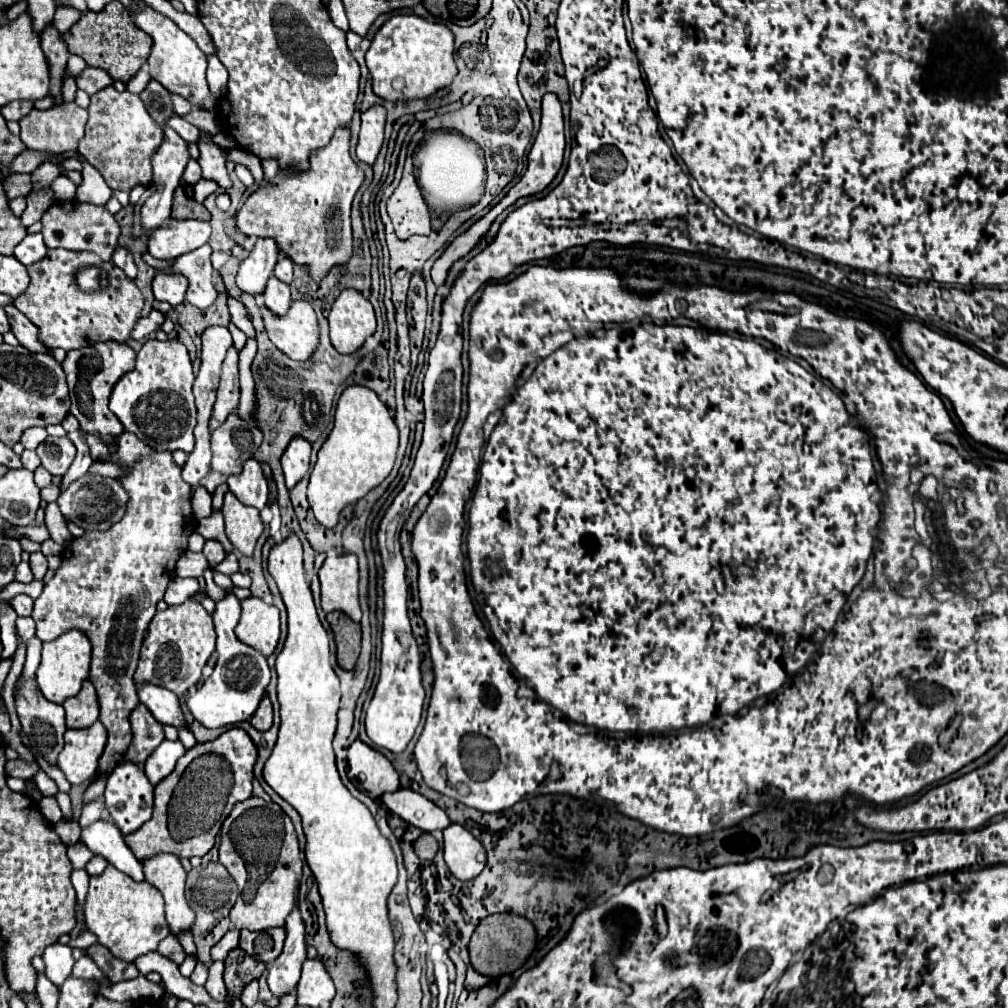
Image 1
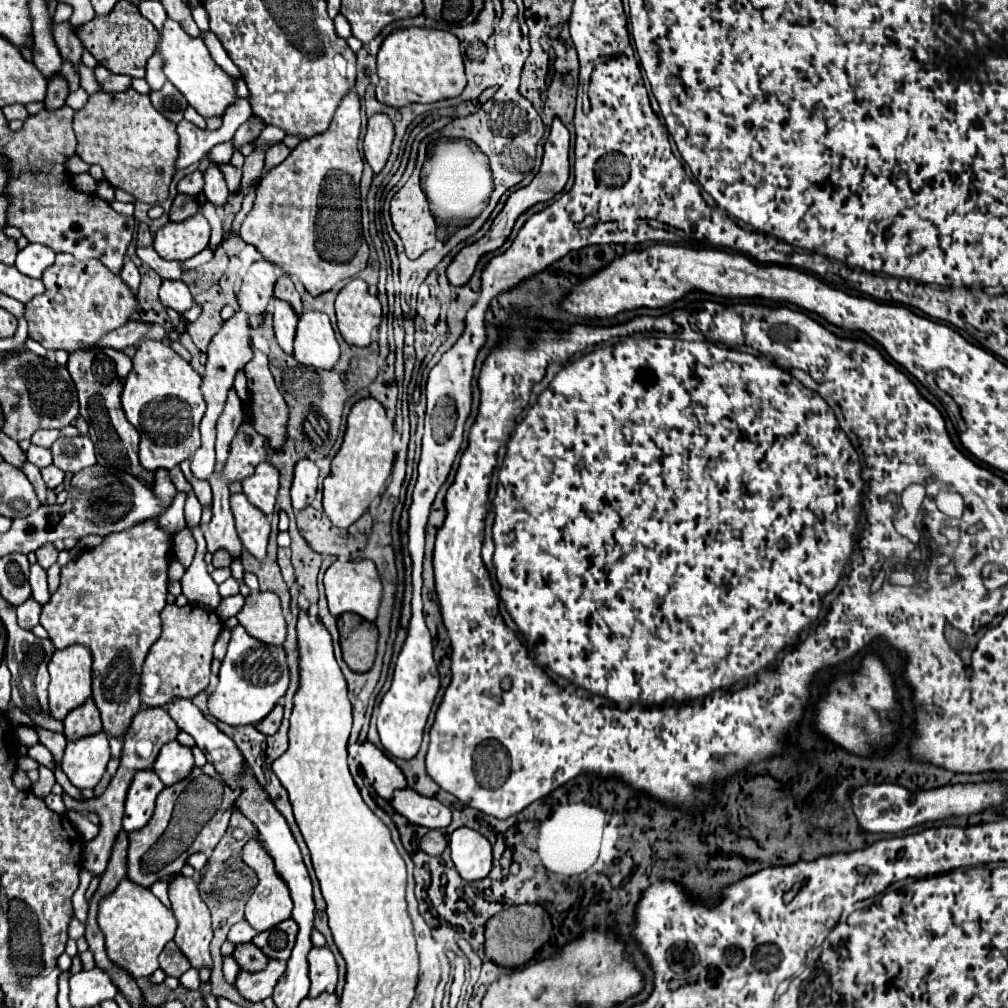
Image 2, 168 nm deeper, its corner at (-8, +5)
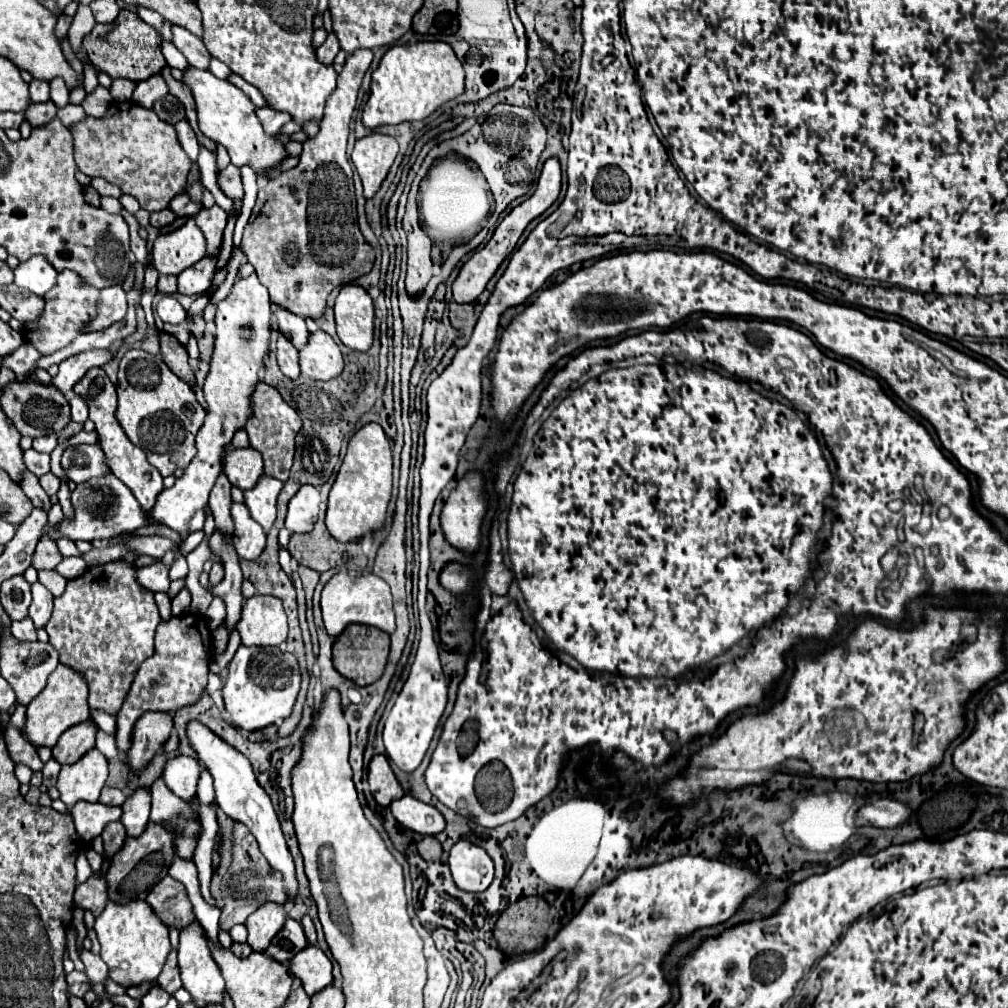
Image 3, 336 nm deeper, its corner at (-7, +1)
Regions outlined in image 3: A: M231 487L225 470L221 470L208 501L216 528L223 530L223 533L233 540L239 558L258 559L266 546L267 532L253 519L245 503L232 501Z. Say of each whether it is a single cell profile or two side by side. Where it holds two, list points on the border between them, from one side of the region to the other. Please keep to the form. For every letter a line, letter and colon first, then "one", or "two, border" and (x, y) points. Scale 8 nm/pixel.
A: two, border (233, 502), (229, 506), (233, 524), (233, 532), (230, 537)

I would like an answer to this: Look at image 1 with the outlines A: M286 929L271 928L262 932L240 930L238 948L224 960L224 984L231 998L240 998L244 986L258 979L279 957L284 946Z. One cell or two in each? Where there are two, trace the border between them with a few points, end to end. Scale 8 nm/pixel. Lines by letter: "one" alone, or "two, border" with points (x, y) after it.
A: two, border (238, 948), (240, 947), (252, 957), (263, 961), (268, 966)

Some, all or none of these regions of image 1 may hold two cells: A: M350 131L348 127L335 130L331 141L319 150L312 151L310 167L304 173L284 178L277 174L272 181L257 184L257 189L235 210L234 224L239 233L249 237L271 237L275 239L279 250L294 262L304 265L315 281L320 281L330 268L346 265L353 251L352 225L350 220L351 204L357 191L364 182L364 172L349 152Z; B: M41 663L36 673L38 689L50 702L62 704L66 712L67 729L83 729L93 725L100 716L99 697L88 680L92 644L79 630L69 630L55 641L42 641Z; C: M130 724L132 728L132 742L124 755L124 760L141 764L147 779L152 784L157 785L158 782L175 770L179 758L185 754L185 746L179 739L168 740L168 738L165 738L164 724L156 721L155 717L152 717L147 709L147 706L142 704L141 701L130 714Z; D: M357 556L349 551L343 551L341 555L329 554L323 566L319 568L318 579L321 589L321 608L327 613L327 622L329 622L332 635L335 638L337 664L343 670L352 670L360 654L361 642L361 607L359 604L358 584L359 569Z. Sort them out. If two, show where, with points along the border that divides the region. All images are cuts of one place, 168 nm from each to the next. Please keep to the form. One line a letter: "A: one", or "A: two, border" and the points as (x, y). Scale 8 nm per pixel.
A: one
B: two, border (87, 679), (81, 683), (77, 693), (69, 697), (62, 704)
C: two, border (164, 737), (152, 751), (141, 764)
D: two, border (327, 613), (334, 610), (342, 611), (358, 623)

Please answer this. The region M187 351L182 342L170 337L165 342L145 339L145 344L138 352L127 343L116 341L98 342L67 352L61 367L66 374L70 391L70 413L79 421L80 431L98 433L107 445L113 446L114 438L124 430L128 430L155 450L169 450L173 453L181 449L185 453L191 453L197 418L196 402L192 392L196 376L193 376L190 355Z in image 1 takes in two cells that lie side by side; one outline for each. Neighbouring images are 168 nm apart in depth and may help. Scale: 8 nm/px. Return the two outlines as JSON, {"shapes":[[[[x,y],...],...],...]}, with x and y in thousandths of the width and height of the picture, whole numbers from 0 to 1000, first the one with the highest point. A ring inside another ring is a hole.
{"shapes":[[[[169,334],[164,339],[158,337],[145,337],[140,347],[136,349],[134,365],[122,372],[111,386],[108,398],[108,406],[118,415],[123,427],[131,429],[134,434],[142,437],[154,446],[174,448],[183,446],[189,449],[192,443],[192,425],[194,423],[195,405],[193,394],[190,389],[191,367],[186,345],[181,339]]],[[[102,338],[69,347],[65,352],[61,364],[69,388],[69,410],[78,418],[80,429],[97,430],[106,441],[112,442],[113,435],[121,431],[123,426],[118,415],[108,406],[109,392],[115,379],[134,365],[136,349],[126,340]]]]}

